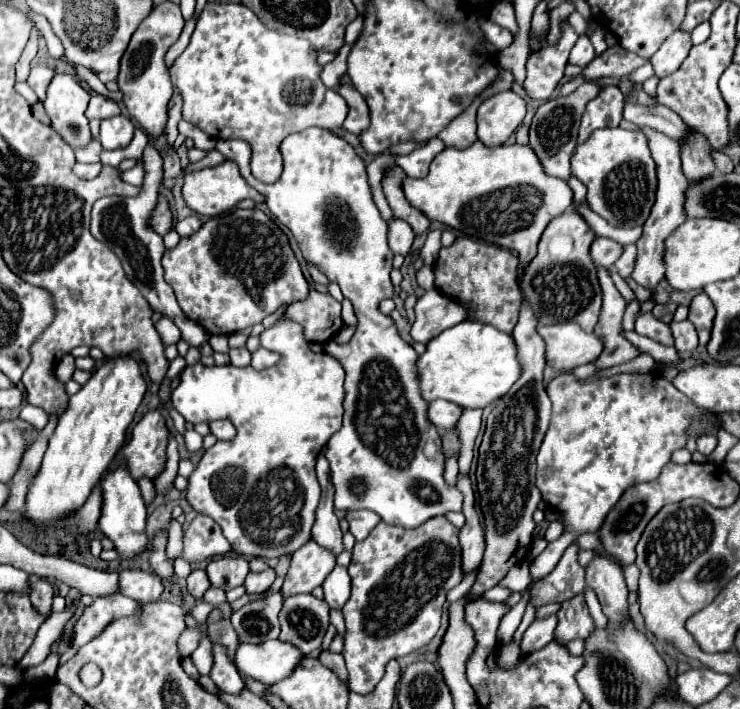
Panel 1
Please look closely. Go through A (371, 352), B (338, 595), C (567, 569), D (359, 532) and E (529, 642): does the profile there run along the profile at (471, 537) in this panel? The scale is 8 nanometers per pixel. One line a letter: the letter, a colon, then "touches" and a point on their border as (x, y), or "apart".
A: touches (462, 496)
B: apart
C: apart
D: apart
E: apart

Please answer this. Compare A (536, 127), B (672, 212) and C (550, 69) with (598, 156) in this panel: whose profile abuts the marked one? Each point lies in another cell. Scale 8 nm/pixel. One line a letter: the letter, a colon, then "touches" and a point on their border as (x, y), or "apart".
A: touches (571, 158)
B: touches (656, 173)
C: apart

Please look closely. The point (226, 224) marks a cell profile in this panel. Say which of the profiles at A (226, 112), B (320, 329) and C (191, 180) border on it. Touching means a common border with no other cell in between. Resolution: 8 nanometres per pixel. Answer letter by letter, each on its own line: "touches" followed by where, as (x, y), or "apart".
A: apart
B: touches (300, 299)
C: touches (219, 214)

